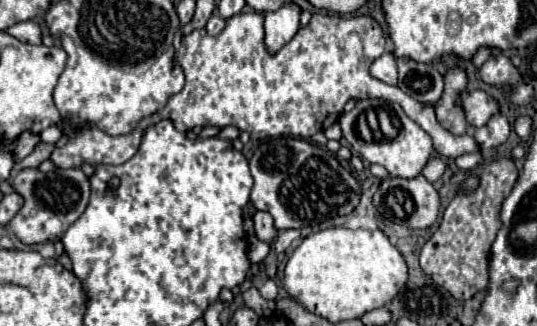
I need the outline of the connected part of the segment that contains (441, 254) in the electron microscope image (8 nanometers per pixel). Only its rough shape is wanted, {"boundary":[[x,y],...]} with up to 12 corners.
{"boundary":[[490,162],[420,252],[456,300],[488,288],[502,202],[520,172]]}

